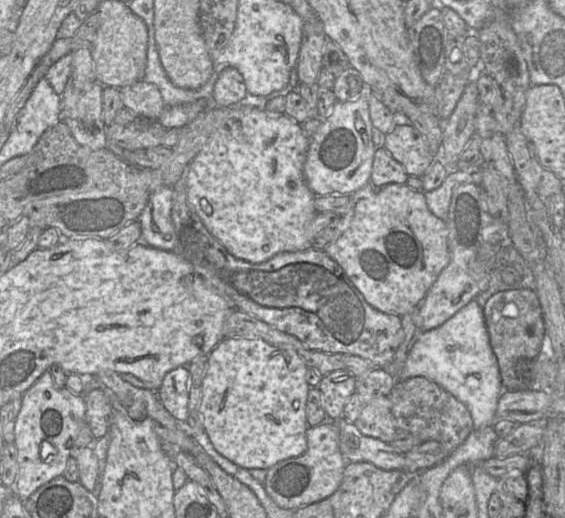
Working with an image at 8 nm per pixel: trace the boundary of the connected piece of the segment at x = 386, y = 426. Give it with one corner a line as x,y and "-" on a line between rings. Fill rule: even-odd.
389,395
380,396
364,404
354,424
363,435
390,443
398,428

